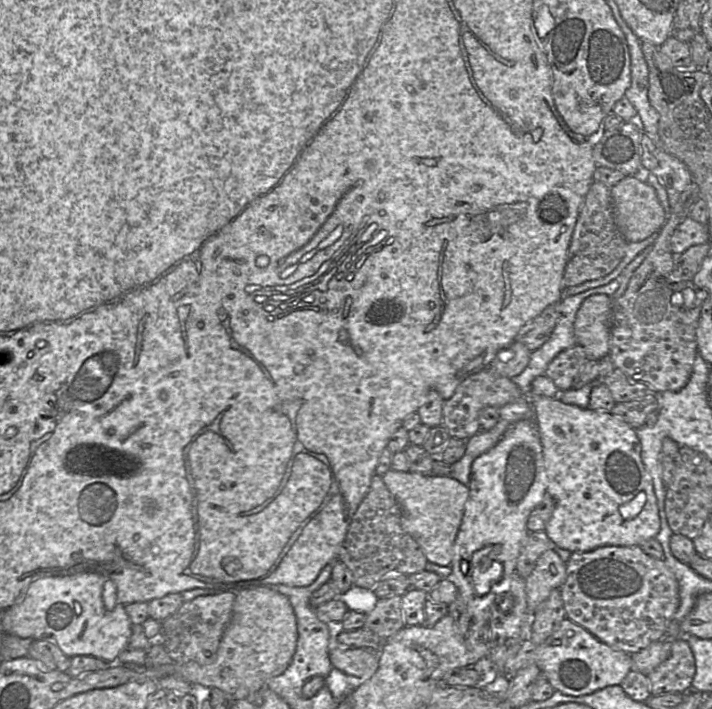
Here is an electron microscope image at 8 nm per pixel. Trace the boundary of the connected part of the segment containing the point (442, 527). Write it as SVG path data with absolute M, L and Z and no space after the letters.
M391 469L382 478L400 505L401 525L404 531L419 544L429 562L450 566L453 560L454 543L469 498L468 486L452 477Z

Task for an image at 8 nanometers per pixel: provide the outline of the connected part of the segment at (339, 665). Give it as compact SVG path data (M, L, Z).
M333 645L329 650L329 658L334 668L365 682L378 669L379 649L344 648Z

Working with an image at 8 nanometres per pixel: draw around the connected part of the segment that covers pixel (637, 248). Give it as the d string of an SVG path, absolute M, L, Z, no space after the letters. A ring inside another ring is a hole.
M653 233L648 238L639 242L628 242L626 244L626 252L625 252L624 257L622 258L619 265L611 273L599 279L587 281L577 286L564 287L562 290L562 298L572 296L575 294L579 294L588 289L606 285L610 283L612 280L616 279L622 273L622 271L626 268L626 266L638 254L640 254L645 248L653 245L654 241L656 240L657 234L658 233Z

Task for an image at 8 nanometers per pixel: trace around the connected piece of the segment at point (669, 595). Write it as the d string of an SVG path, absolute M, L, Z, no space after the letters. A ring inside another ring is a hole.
M636 545L603 546L589 552L573 552L566 566L566 579L560 589L569 620L586 629L602 643L631 656L665 638L680 598L676 577L664 560L649 556Z

